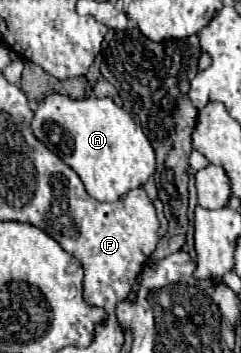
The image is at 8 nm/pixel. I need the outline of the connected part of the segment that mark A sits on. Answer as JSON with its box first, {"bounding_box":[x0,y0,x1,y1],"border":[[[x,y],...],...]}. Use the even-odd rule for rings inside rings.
{"bounding_box":[32,94,156,202],"border":[[[50,94],[38,104],[32,132],[80,176],[86,192],[96,200],[116,202],[126,192],[144,186],[156,170],[154,150],[146,134],[110,98],[72,100],[62,94]]]}

